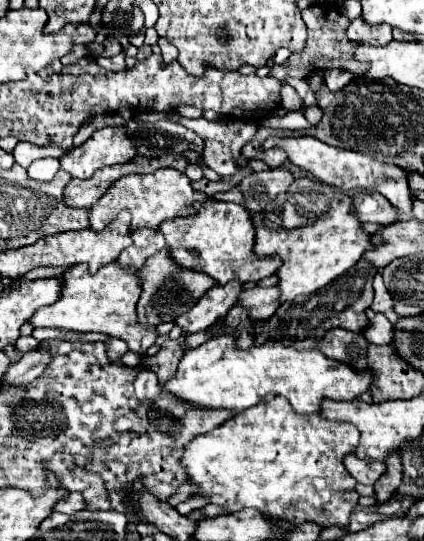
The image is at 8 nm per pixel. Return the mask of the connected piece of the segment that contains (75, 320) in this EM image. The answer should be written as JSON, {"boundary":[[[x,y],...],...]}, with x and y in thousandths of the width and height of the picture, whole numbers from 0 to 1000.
{"boundary":[[[262,484],[238,495],[229,506],[210,503],[205,488],[182,488],[167,503],[153,506],[153,536],[144,551],[111,569],[87,573],[78,580],[78,603],[120,603],[120,606],[158,606],[177,614],[238,614],[267,625],[285,625],[300,632],[309,651],[333,651],[347,658],[347,643],[370,628],[370,606],[333,603],[323,595],[323,555],[333,540],[333,514],[318,495],[285,492],[281,484]]]}

